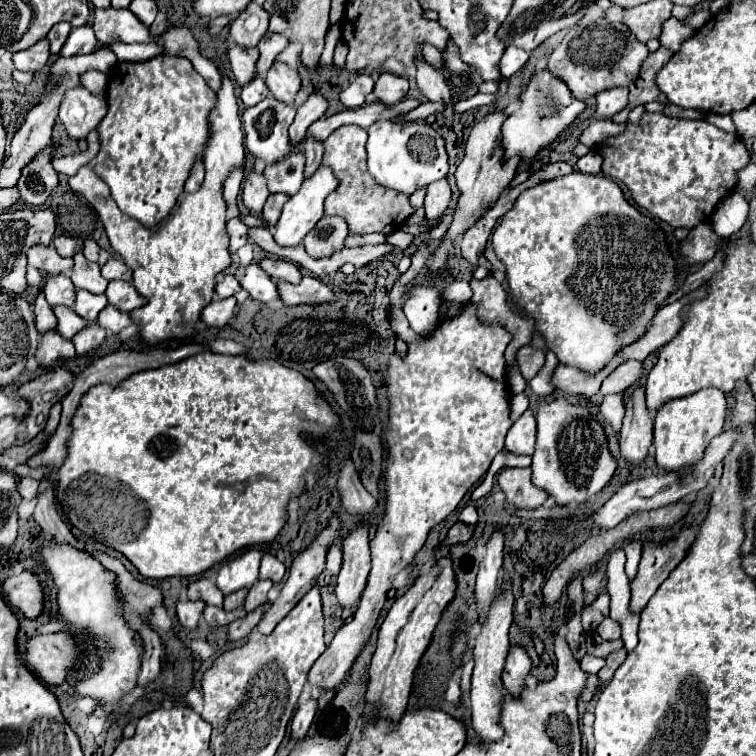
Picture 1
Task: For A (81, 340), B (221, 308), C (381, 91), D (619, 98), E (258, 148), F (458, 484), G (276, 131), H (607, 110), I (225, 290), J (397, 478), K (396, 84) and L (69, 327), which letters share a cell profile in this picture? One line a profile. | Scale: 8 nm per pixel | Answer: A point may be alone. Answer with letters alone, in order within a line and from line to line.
A
B
C K
D H
E G
F J
I
L

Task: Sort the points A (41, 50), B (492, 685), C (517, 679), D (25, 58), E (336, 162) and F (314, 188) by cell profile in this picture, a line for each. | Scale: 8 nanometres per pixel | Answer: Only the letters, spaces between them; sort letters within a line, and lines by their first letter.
A D
B
C
E
F

